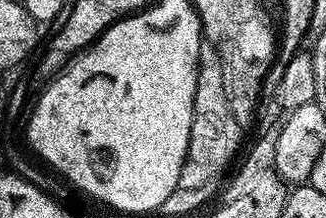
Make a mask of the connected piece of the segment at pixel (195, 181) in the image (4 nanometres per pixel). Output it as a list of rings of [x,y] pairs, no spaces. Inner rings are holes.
[[[206,40],[199,43],[197,88],[193,92],[193,124],[189,132],[189,148],[185,164],[181,164],[179,190],[190,192],[210,187],[210,182],[230,164],[243,142],[244,127],[233,116],[225,96],[225,78],[217,52]]]

